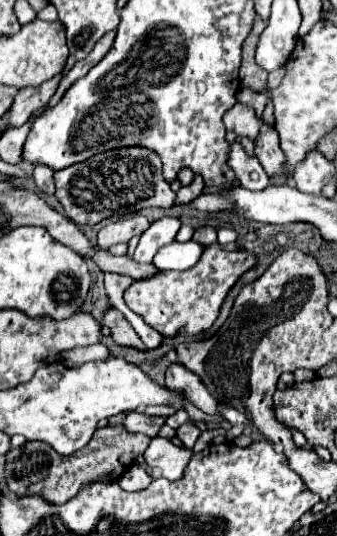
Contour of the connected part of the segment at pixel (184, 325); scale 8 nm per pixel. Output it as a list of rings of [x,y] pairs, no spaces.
[[[208,245],[198,263],[186,271],[164,271],[156,277],[134,281],[126,291],[126,305],[142,315],[142,319],[154,327],[160,335],[198,335],[216,321],[220,305],[228,289],[238,277],[254,265],[254,255],[244,251],[226,251],[220,245]]]

